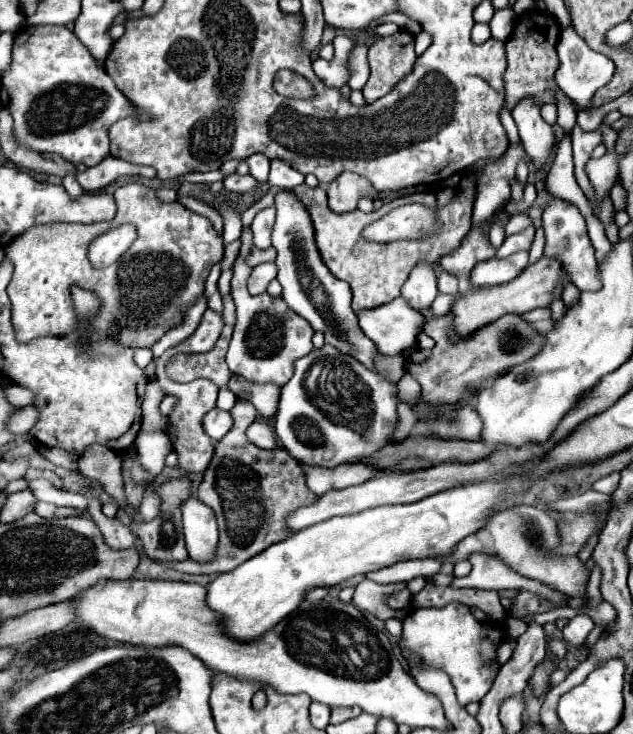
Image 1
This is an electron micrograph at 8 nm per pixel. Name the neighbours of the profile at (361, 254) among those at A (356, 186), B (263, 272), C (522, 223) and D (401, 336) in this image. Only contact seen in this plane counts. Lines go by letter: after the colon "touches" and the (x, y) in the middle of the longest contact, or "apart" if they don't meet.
A: touches (332, 210)
B: apart
C: apart
D: touches (378, 306)

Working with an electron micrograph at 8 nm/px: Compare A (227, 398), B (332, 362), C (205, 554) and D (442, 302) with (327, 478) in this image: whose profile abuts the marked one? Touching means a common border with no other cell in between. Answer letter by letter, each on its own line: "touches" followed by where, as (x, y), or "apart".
A: apart
B: touches (330, 467)
C: apart
D: apart

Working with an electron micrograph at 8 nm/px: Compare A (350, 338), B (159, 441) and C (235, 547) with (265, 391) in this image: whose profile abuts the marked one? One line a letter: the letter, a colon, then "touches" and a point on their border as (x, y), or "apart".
A: apart
B: apart
C: touches (250, 402)

